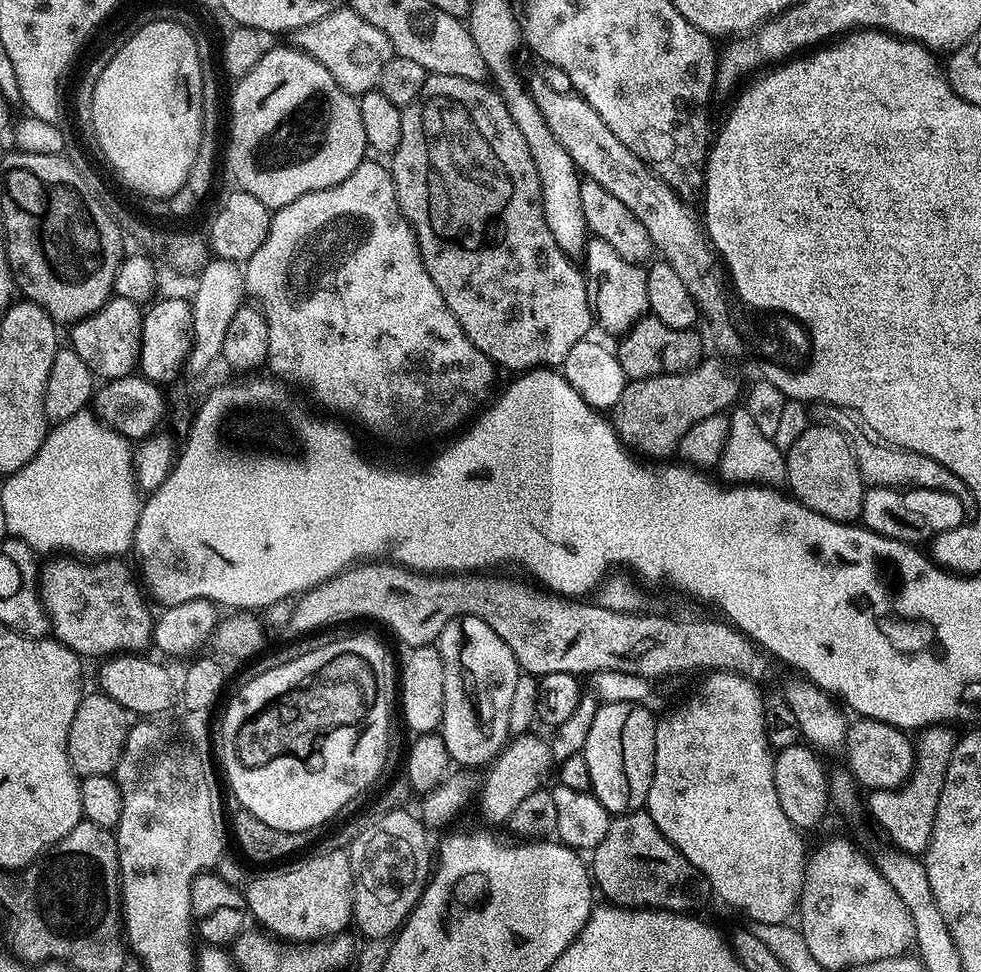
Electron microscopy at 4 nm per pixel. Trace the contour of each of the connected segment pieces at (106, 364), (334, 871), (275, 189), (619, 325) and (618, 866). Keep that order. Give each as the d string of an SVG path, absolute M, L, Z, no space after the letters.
M113 295L97 312L71 325L72 341L70 347L96 378L107 382L123 376L131 376L137 371L140 358L140 339L144 325L144 312L141 305L126 298Z
M320 850L317 856L293 868L280 867L284 866L261 871L261 876L253 875L246 885L251 919L257 920L265 933L281 941L293 940L296 946L307 946L339 936L347 924L349 927L353 923L352 867L347 851Z
M277 46L270 49L266 58L262 58L262 62L258 62L258 66L254 66L254 70L250 70L250 74L235 81L234 87L236 89L232 92L232 137L228 140L228 168L232 171L233 178L240 183L237 184L239 191L254 194L254 198L258 198L258 202L262 202L262 206L266 206L270 210L290 206L290 202L302 198L302 194L310 194L340 184L346 178L350 178L350 174L354 174L356 167L366 158L369 147L366 142L366 130L362 127L362 110L359 99L340 86L334 80L334 74L330 74L330 70L326 70L326 66L322 62L301 52L299 48Z
M595 238L584 245L582 264L588 281L588 304L599 327L601 324L608 332L623 334L648 312L646 271L641 265L626 262L608 243Z
M647 810L621 812L612 816L610 826L606 830L606 838L602 838L602 842L598 842L598 846L591 849L590 875L599 895L601 892L607 903L614 904L618 908L692 914L700 910L696 908L702 907L707 902L708 896L710 897L708 879L665 838Z

